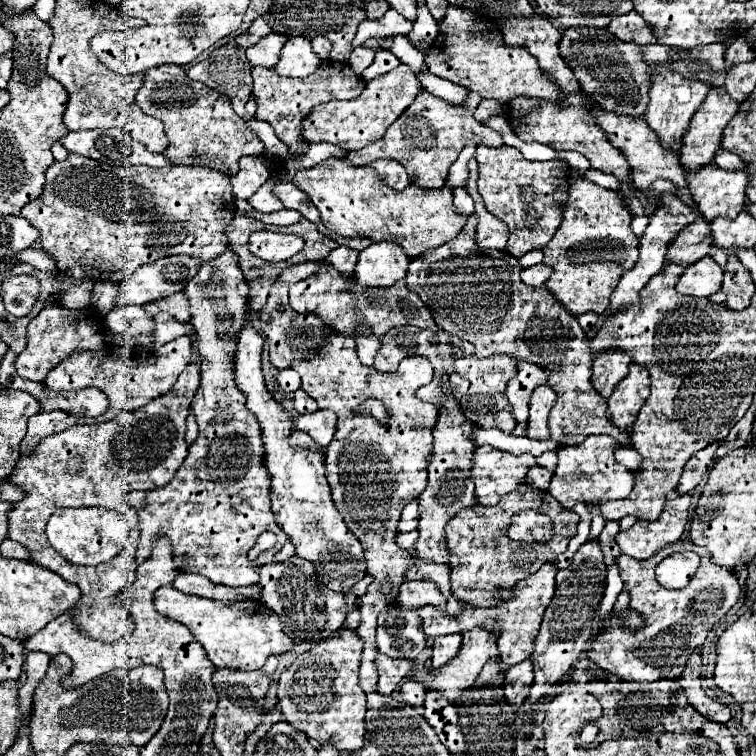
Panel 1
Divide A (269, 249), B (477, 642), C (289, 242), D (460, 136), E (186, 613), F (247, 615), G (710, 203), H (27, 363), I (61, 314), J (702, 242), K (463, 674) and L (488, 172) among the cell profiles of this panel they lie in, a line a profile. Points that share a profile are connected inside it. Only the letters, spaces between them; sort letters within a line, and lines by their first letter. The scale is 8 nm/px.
A C
B K
D
E F
G
H I
J
L

